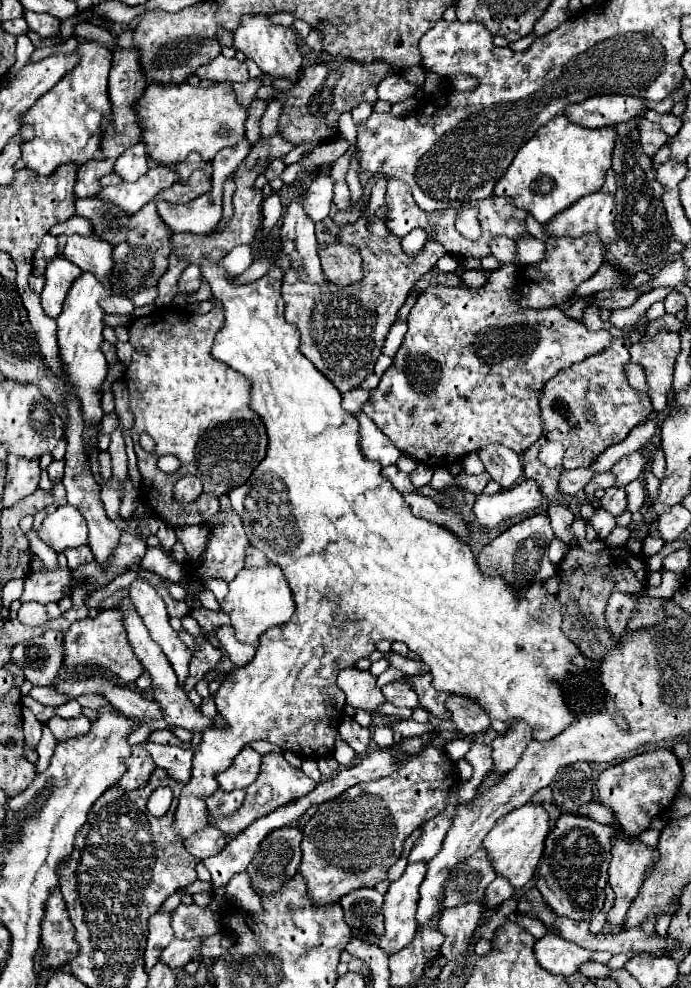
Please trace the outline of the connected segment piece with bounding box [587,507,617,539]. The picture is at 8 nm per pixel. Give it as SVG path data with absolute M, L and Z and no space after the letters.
M601 507L595 509L595 515L591 515L591 519L587 519L587 521L599 533L601 539L607 537L615 529L615 525L617 525L617 517L611 515L609 511L603 511Z

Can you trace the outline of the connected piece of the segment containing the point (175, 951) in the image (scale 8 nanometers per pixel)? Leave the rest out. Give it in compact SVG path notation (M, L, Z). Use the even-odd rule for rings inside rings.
M173 939L167 949L163 949L161 957L169 967L183 967L189 961L199 961L201 959L201 947L203 947L203 939Z

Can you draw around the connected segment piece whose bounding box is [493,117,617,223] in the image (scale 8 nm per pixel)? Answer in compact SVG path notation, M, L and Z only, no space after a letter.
M555 117L517 151L507 175L495 185L495 195L509 195L513 203L529 211L539 223L549 223L577 199L601 191L605 173L611 167L615 145L615 129L585 129L571 123L567 117Z

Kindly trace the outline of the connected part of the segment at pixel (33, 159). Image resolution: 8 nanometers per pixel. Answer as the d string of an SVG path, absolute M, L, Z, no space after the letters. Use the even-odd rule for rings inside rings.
M79 41L75 53L79 55L79 63L67 71L65 79L61 79L61 83L55 83L55 87L51 87L51 91L43 93L35 105L21 115L21 125L23 127L33 127L35 137L27 143L23 143L23 161L27 163L27 167L35 169L37 175L51 175L61 163L65 161L75 161L77 165L83 165L89 159L103 159L101 151L99 151L99 135L101 135L101 121L105 117L109 117L111 113L111 103L109 103L109 93L107 93L107 75L111 69L111 51L105 49L99 43L93 41Z

